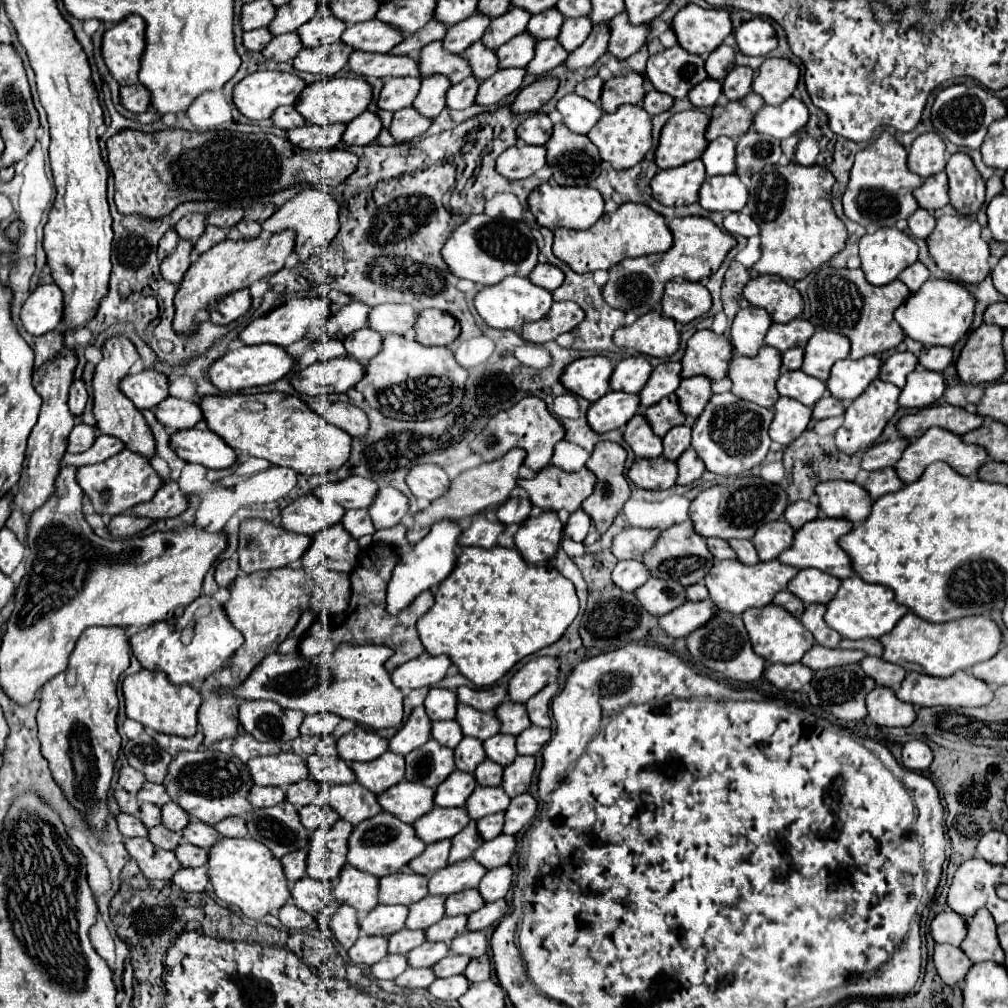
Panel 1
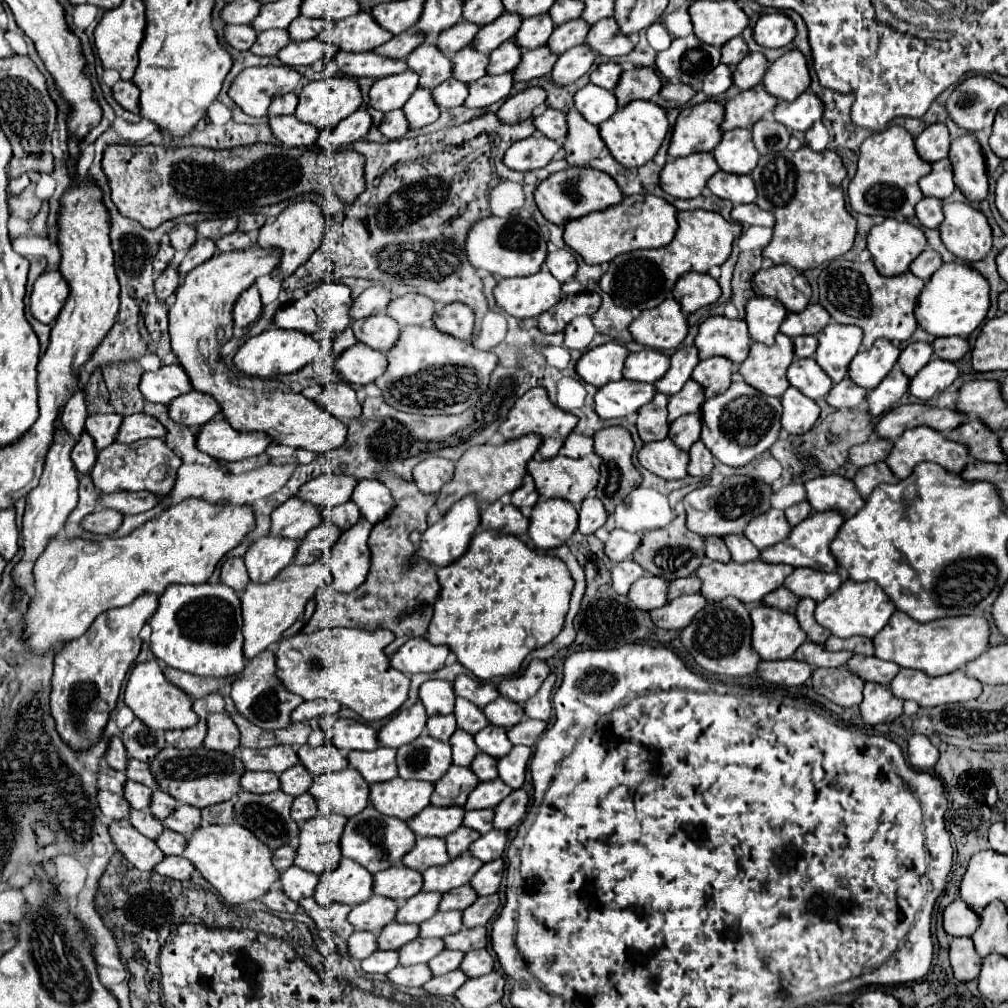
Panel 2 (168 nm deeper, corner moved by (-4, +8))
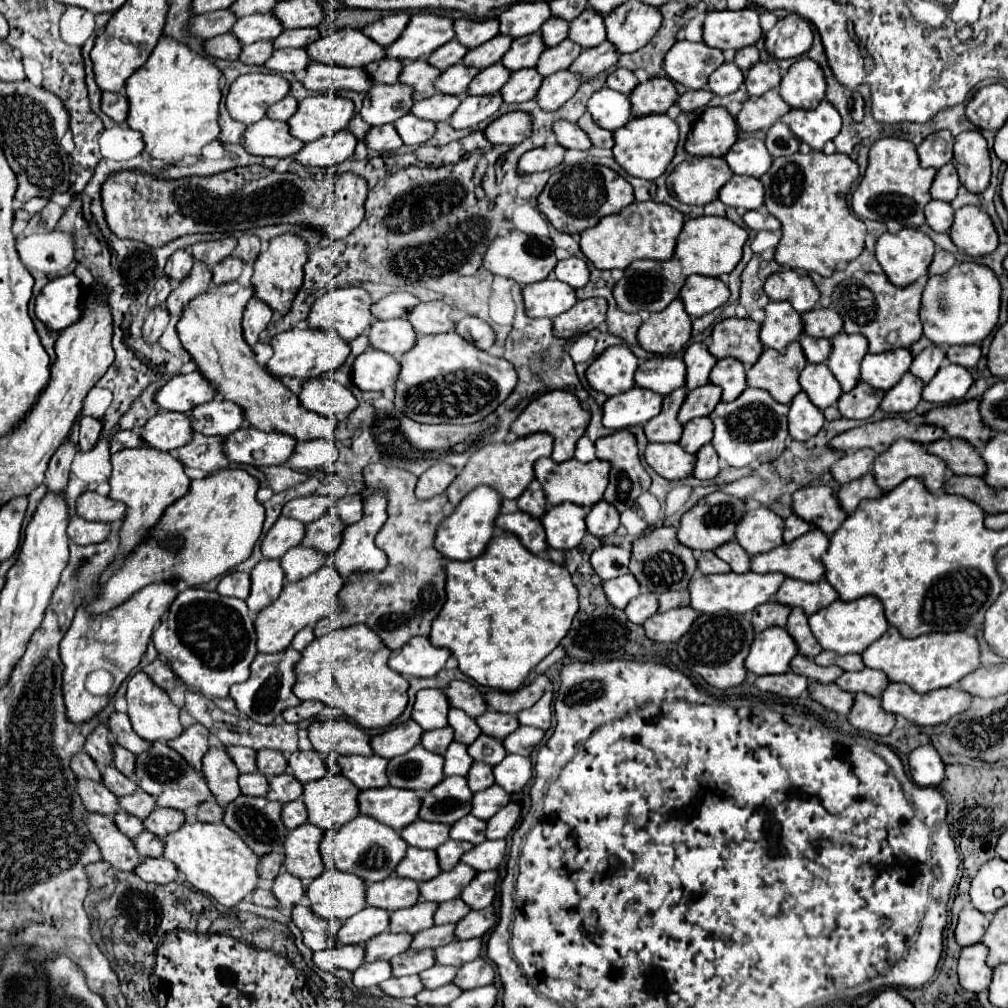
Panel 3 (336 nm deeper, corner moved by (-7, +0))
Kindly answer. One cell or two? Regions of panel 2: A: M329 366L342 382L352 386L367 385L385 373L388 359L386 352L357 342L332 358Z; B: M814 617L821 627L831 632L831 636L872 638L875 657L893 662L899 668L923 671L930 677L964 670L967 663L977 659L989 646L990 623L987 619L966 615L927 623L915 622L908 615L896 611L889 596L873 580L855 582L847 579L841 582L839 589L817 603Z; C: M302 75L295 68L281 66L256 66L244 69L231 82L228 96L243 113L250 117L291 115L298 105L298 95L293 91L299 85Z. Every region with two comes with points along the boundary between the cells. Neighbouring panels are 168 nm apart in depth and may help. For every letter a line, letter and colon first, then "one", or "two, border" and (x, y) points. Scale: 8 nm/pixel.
A: one
B: two, border (896, 611), (884, 625), (871, 637)
C: two, border (292, 92), (289, 91), (277, 96), (268, 105), (268, 113)

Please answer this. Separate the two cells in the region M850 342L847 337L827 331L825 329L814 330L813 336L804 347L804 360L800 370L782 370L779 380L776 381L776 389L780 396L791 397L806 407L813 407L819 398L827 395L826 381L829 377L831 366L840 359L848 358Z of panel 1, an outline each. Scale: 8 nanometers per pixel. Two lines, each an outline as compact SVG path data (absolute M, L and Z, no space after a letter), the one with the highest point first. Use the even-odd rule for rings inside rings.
M825 329L814 330L804 347L804 360L800 370L826 382L831 366L840 359L848 358L849 353L850 342L847 337Z
M782 370L776 389L780 396L791 397L806 407L813 407L819 398L827 395L826 382L819 381L801 370Z

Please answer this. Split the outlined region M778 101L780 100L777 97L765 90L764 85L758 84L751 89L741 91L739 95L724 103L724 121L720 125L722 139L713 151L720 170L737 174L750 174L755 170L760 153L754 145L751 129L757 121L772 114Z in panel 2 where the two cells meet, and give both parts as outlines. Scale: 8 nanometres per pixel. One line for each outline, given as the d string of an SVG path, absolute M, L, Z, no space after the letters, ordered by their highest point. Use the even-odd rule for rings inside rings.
M762 84L741 91L739 95L724 103L721 132L737 128L752 129L757 121L772 114L778 101L780 100L770 95Z
M747 128L731 129L722 132L722 139L713 151L720 170L729 173L750 174L760 159L752 130Z

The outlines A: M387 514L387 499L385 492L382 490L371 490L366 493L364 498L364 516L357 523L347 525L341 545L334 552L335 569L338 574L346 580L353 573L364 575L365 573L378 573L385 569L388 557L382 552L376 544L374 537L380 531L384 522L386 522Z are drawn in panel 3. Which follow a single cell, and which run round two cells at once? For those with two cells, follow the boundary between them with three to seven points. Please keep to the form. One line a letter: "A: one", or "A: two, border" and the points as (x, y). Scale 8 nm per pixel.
A: one

